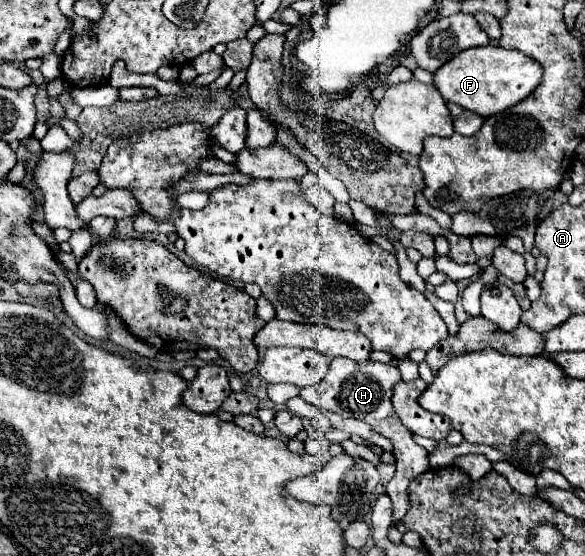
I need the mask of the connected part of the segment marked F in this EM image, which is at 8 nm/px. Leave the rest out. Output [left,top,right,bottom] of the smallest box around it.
[435,45,543,117]

